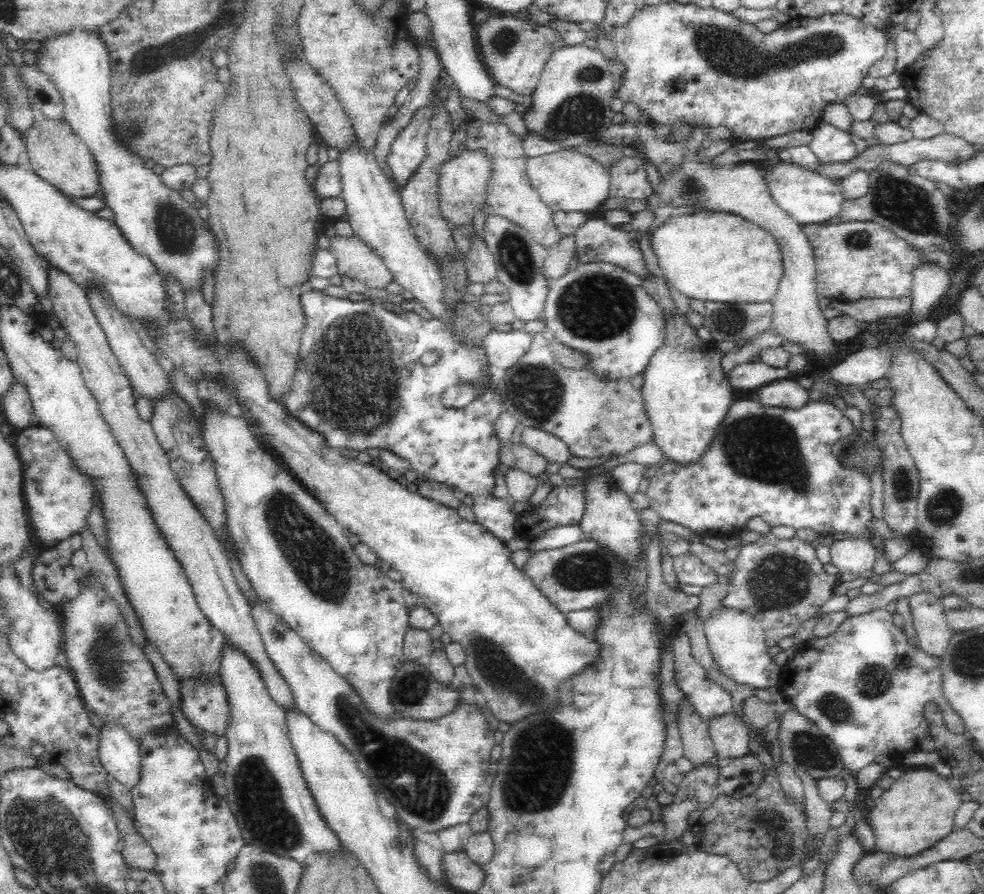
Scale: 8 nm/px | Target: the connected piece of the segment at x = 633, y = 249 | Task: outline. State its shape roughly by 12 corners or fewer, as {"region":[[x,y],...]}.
{"region":[[602,218],[576,228],[578,264],[611,263],[646,272],[638,241]]}

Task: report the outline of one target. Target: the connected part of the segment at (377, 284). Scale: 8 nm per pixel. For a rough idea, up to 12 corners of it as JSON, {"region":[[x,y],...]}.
{"region":[[331,233],[337,272],[369,290],[392,280],[385,263],[356,235]]}

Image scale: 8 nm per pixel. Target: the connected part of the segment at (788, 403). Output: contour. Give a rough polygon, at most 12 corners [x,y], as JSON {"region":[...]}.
{"region":[[796,378],[758,390],[766,405],[800,410],[812,401]]}

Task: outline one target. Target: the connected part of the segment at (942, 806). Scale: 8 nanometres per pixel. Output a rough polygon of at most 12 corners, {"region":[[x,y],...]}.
{"region":[[909,768],[865,808],[877,851],[912,858],[954,830],[960,790]]}

